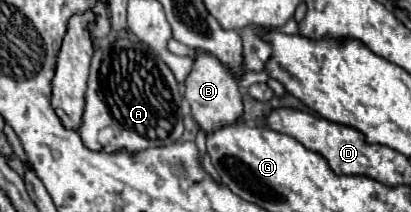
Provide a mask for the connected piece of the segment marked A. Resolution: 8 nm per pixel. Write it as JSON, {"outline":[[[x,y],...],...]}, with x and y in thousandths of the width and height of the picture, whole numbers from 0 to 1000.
{"outline":[[[273,184],[253,193],[224,269],[219,373],[209,429],[209,495],[200,542],[200,590],[190,608],[204,684],[229,712],[316,712],[336,722],[360,693],[389,693],[409,675],[428,675],[443,637],[443,448],[433,420],[433,382],[423,373],[409,307],[375,250],[360,212],[316,184]]]}

